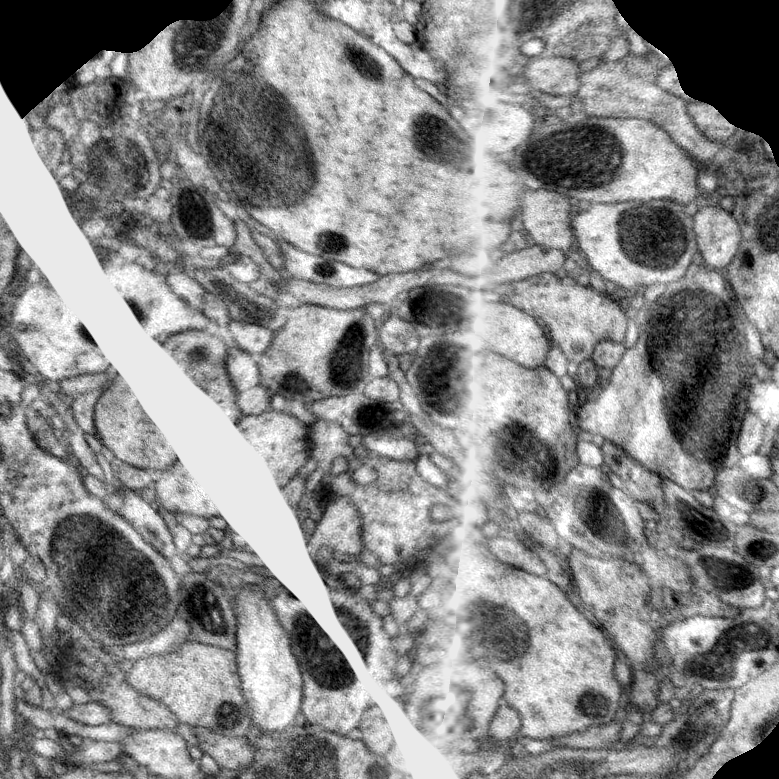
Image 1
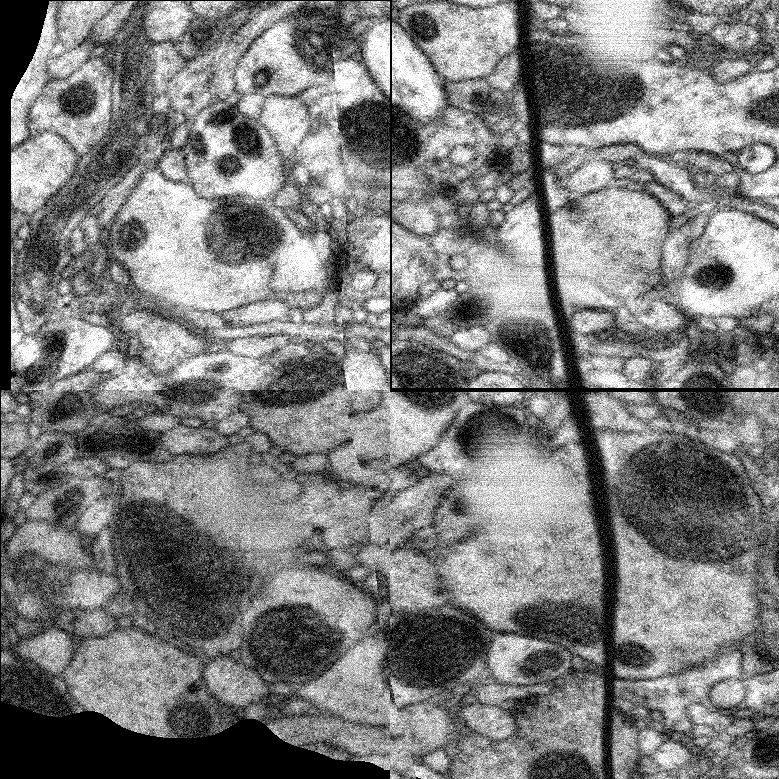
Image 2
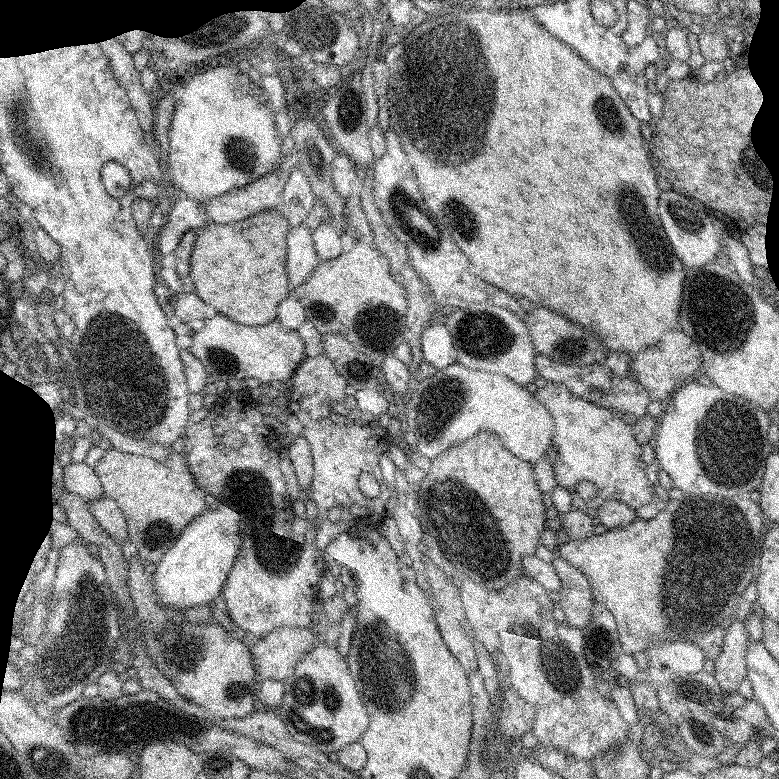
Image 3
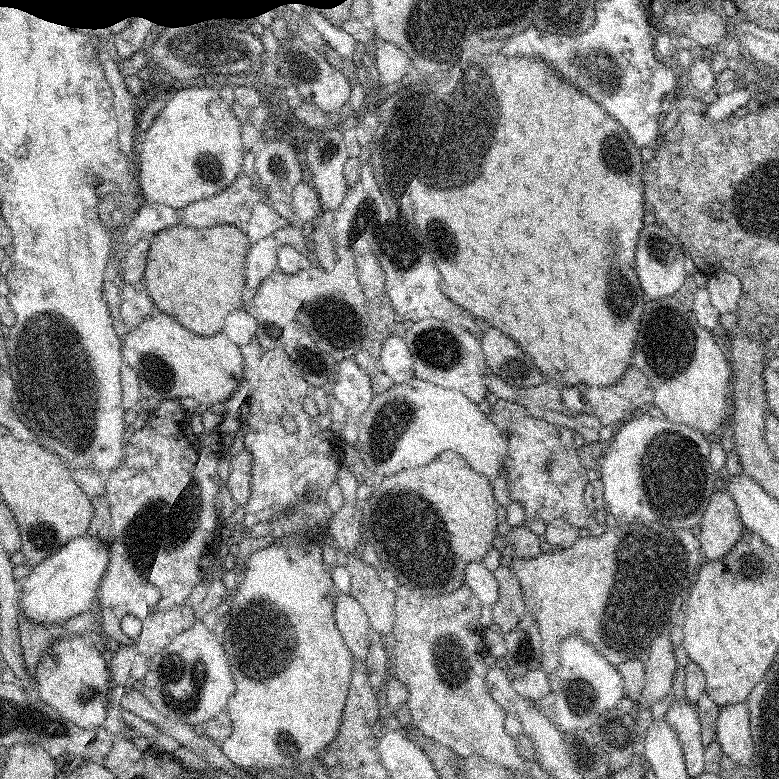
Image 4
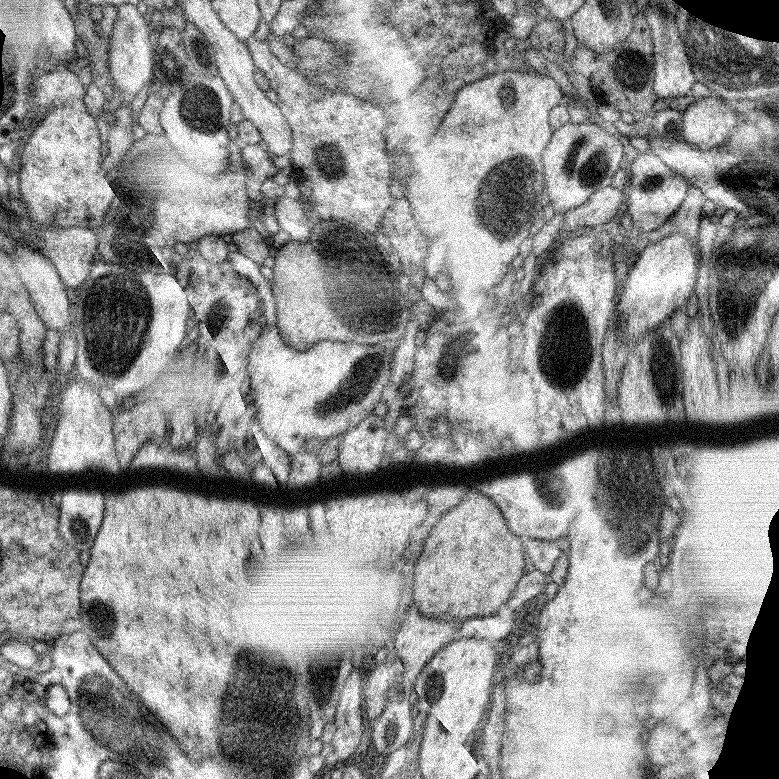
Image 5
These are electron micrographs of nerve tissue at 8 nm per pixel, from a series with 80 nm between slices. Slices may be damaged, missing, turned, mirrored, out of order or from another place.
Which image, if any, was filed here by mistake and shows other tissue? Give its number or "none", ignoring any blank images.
none

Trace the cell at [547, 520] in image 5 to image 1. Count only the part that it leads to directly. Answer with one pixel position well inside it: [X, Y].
[266, 450]

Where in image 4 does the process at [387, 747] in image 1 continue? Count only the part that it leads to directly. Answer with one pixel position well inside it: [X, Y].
[151, 634]

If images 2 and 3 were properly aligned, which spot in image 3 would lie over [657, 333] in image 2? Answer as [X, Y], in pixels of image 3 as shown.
[314, 181]

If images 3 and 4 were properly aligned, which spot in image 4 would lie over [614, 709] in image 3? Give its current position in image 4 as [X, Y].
[497, 707]

